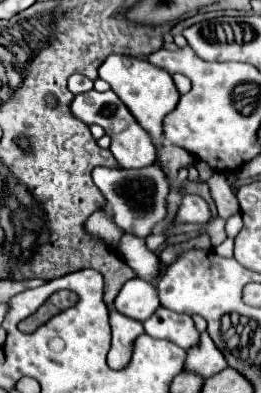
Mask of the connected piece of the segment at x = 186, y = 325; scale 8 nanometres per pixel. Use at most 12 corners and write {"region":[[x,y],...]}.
{"region":[[159,307],[143,327],[189,349],[199,341],[189,315]]}

